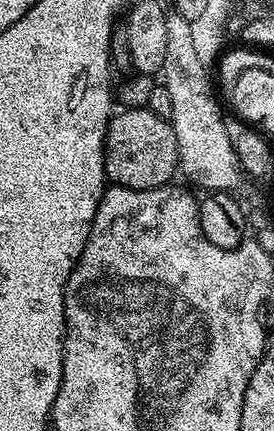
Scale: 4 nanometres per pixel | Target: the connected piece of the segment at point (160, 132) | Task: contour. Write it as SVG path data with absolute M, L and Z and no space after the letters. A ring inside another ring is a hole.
M123 108L112 117L107 126L104 154L108 181L125 188L148 190L168 185L181 166L179 138L175 135L175 129L170 121L155 115L148 108Z

